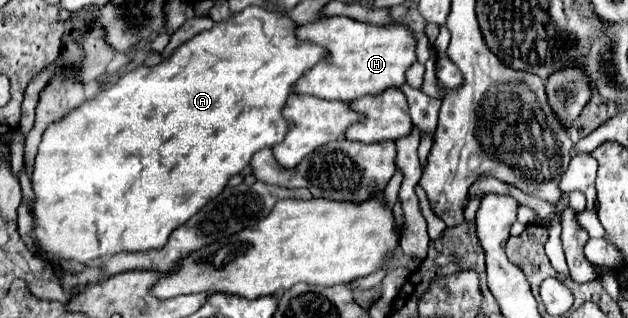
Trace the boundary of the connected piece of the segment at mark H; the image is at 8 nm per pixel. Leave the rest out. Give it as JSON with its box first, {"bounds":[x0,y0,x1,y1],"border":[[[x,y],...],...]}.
{"bounds":[294,16,416,102],"border":[[[330,16],[300,26],[298,36],[324,46],[330,52],[326,60],[320,60],[296,82],[294,92],[298,94],[342,102],[352,102],[362,96],[380,96],[386,88],[406,84],[406,70],[416,62],[416,38],[410,28],[400,22],[374,26],[348,16]]]}

